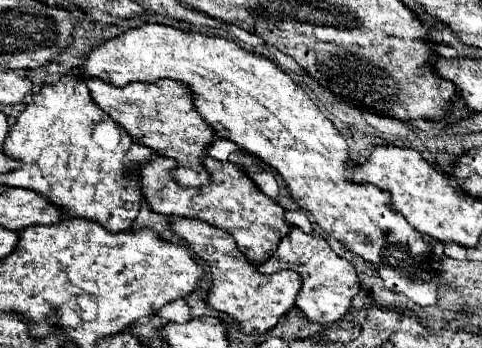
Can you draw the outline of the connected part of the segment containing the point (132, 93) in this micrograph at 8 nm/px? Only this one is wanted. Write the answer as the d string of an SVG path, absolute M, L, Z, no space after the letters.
M86 76L86 86L90 96L98 108L102 108L116 124L120 124L134 142L148 146L152 152L176 160L176 168L172 170L174 180L180 186L204 186L210 182L202 166L202 152L214 140L212 126L196 112L192 104L192 92L182 88L172 80L160 80L160 84L144 84L132 82L124 88L118 88L110 82L96 80Z

